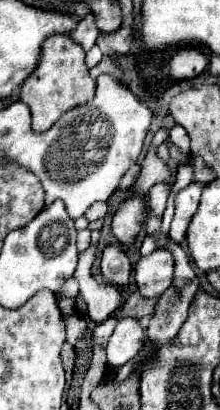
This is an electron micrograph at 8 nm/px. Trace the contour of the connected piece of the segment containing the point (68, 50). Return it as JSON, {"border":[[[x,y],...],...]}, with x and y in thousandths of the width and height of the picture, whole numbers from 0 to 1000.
{"border":[[[241,85],[195,105],[195,134],[159,178],[95,207],[95,246],[132,256],[150,320],[195,324],[250,305],[323,261],[395,256],[432,237],[432,198],[386,159],[386,124],[314,85]]]}

